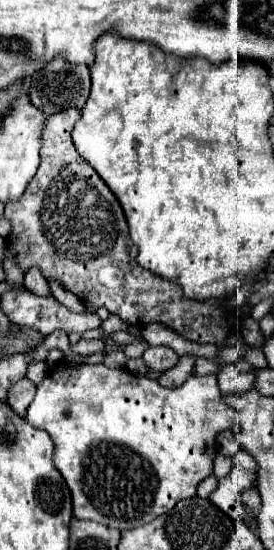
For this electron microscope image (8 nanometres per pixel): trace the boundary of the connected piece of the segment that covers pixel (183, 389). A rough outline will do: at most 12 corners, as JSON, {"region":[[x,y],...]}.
{"region":[[52,367],[26,419],[74,517],[118,531],[196,497],[238,423],[216,375],[168,389]]}

